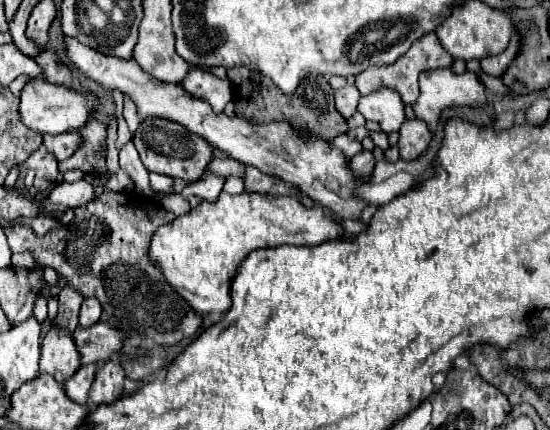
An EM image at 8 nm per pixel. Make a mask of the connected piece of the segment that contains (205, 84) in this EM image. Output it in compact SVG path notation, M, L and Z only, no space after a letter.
M190 68L188 76L182 82L182 88L194 98L206 100L216 114L222 114L226 104L232 100L232 84L200 68Z

